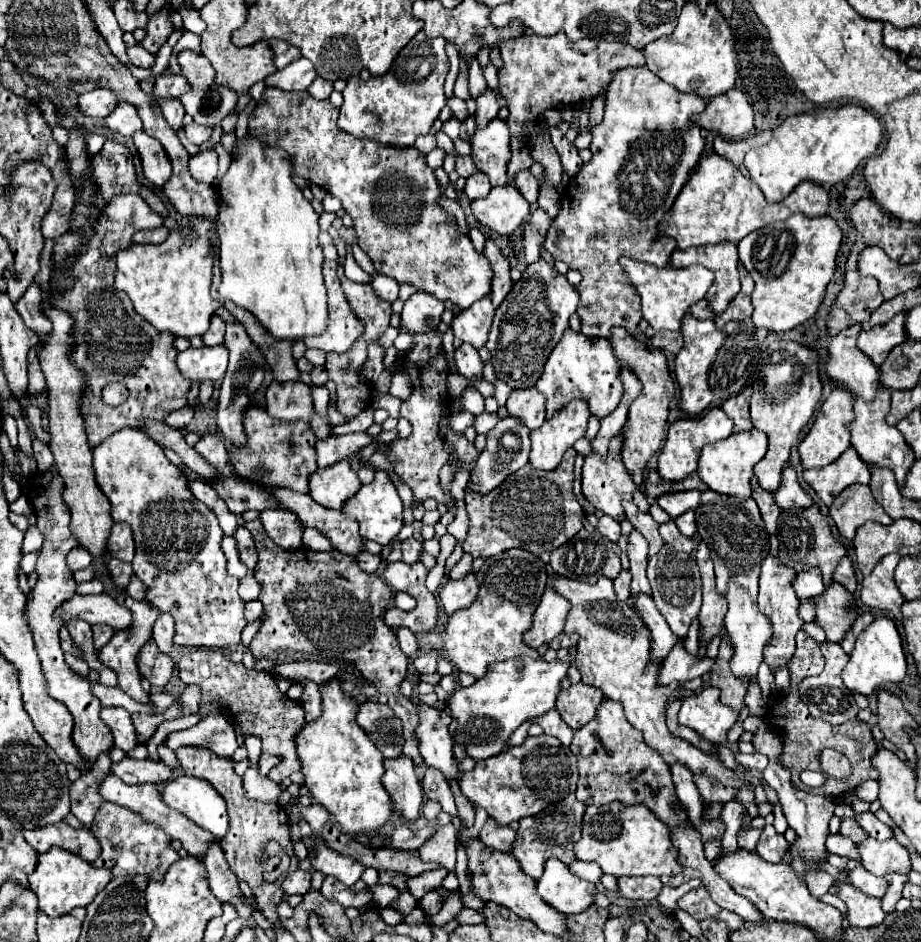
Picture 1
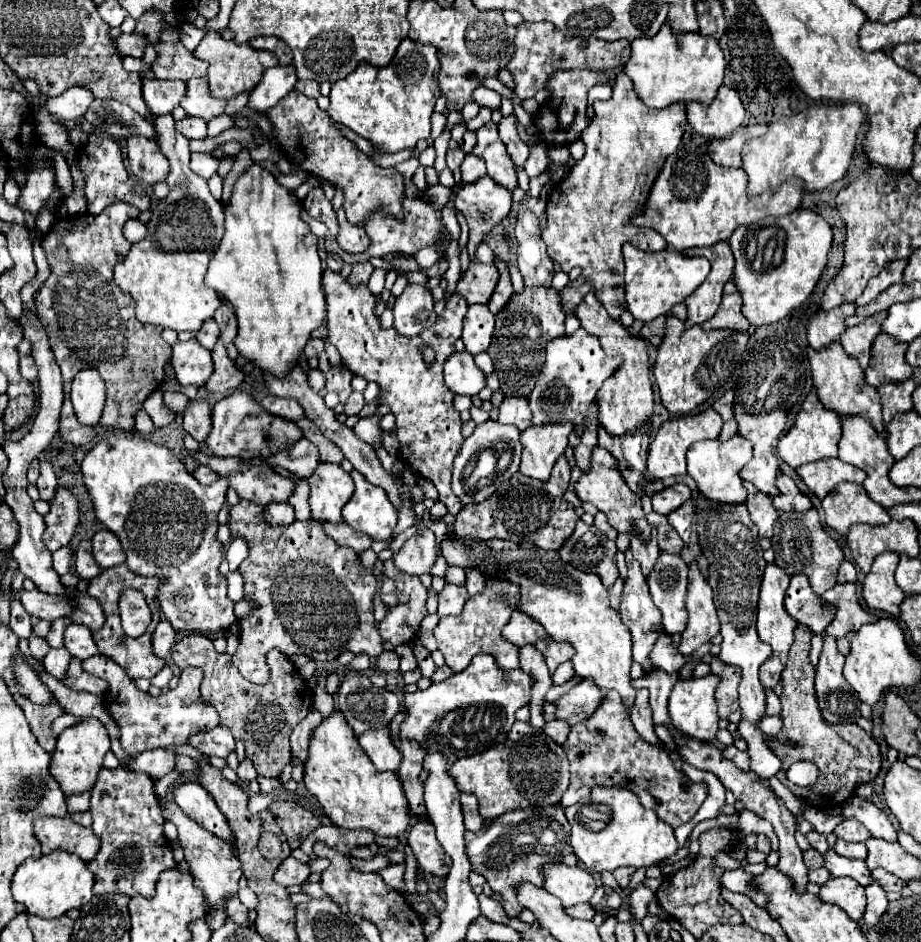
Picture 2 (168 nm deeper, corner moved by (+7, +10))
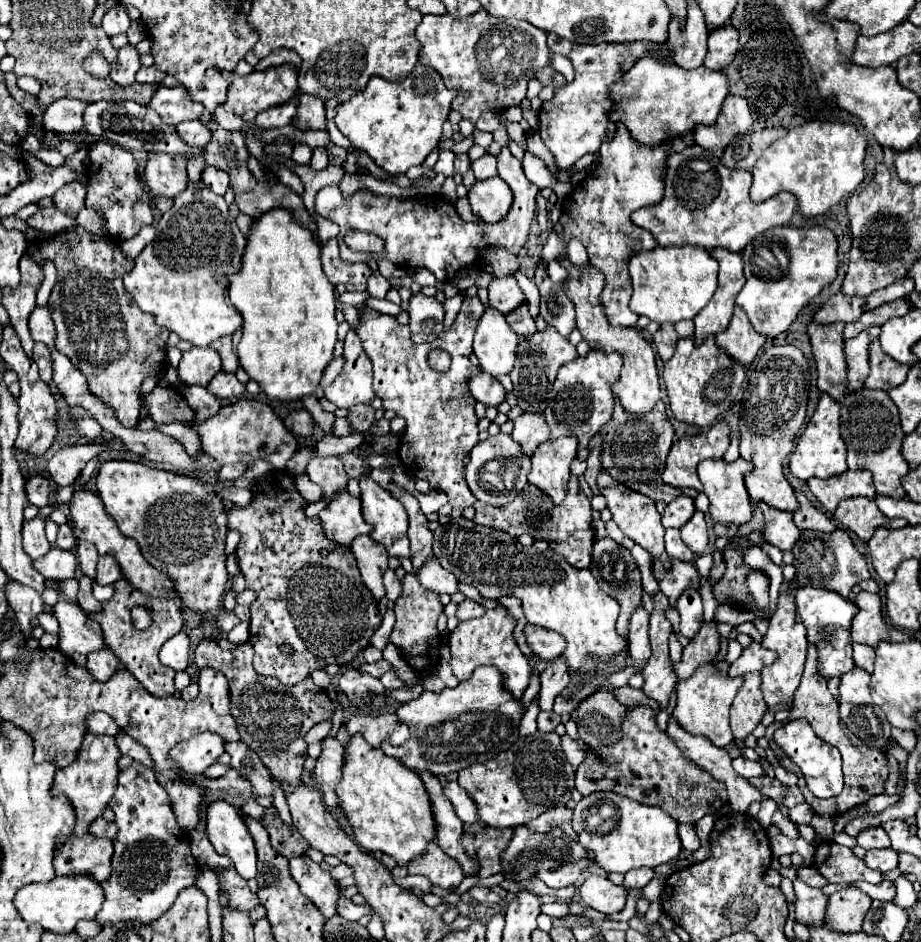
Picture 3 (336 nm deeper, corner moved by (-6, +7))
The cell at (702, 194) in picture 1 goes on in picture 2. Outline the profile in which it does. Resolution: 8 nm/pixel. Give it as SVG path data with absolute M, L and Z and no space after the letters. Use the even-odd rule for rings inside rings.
M681 143L679 151L667 157L663 173L659 173L659 179L655 179L653 183L645 209L641 211L641 215L633 217L633 223L637 227L655 229L657 233L665 237L669 245L673 245L677 251L683 251L691 247L711 247L717 241L727 241L737 225L749 225L769 215L773 217L787 215L801 207L801 199L803 199L803 181L799 179L791 179L791 183L785 183L777 191L765 191L757 197L749 197L747 195L747 173L743 169L729 169L729 167L715 165L709 159L709 155L701 153L701 149L695 143Z

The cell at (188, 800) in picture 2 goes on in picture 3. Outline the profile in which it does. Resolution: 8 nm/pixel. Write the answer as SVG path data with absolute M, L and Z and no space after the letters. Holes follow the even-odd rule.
M212 802L208 806L206 834L218 854L232 858L236 872L250 880L256 876L256 848L246 828L242 812L228 802Z

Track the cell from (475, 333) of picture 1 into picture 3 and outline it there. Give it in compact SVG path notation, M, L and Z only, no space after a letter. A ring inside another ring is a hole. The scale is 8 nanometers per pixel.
M486 308L474 334L474 354L480 360L480 368L498 378L510 374L518 356L520 338L508 326L506 318L492 308Z

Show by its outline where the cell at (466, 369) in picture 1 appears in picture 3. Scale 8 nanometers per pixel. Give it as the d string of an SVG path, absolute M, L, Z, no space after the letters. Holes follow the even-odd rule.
M480 372L470 378L470 394L482 402L484 406L498 406L506 400L506 390L496 378L488 378L488 374Z

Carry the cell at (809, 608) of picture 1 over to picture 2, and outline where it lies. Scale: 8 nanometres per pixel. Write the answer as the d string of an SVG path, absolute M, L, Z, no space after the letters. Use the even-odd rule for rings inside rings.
M811 507L805 513L797 513L797 511L779 513L779 519L773 527L771 541L773 541L773 549L775 549L775 563L787 575L797 575L797 573L807 575L815 595L821 595L823 591L831 589L837 583L835 581L837 567L843 561L843 551L839 549L835 539L831 539L829 533L823 529L815 507Z

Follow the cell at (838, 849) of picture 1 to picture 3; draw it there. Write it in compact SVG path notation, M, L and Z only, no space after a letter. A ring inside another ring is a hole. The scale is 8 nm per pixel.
M886 848L886 850L868 850L864 862L870 868L880 870L884 874L884 872L894 870L898 866L898 852L892 850L892 848Z

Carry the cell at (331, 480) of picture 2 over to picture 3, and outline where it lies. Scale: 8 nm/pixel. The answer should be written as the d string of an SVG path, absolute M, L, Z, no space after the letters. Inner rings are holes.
M340 492L336 500L328 502L328 508L322 510L318 518L326 538L346 548L354 542L356 536L372 532L372 526L368 526L368 522L362 518L360 500L348 492Z

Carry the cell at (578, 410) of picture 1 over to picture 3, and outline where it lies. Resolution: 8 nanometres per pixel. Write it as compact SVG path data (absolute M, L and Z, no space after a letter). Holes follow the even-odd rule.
M558 438L544 442L532 454L532 470L528 474L530 484L540 488L554 504L560 504L566 496L566 484L570 478L570 464L576 458L576 438Z

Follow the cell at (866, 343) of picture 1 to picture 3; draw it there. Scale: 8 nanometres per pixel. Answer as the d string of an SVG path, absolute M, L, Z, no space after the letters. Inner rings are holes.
M872 326L864 330L860 336L844 342L844 356L848 364L848 390L854 392L864 386L864 378L868 376L868 342L878 338L880 328Z

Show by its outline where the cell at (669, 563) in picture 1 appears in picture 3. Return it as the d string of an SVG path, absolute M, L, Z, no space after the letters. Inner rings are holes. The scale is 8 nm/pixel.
M688 590L684 598L676 604L676 610L680 612L680 634L692 640L700 626L702 626L702 598L696 594L696 590Z

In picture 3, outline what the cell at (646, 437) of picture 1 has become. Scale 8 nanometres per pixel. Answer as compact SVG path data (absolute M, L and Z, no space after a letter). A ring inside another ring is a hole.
M586 264L580 268L580 280L568 278L564 282L568 298L576 306L576 328L580 330L582 338L588 342L592 350L600 352L618 352L624 358L620 378L612 384L614 396L622 402L624 410L642 414L654 408L654 404L660 400L660 384L658 384L658 370L656 370L656 356L648 340L644 340L642 332L636 328L614 328L604 318L604 310L600 310L600 290L604 288L604 274L592 266Z

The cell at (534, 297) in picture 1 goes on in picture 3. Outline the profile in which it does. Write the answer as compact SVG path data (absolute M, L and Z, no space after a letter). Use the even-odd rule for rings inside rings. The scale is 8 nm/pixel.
M550 326L544 332L536 332L530 340L522 338L520 340L520 358L516 360L516 366L510 374L518 406L524 412L542 414L544 408L546 408L548 394L552 390L554 378L556 378L556 372L560 370L560 366L564 366L566 362L572 362L576 358L578 358L576 348L566 338L560 338L560 334Z

